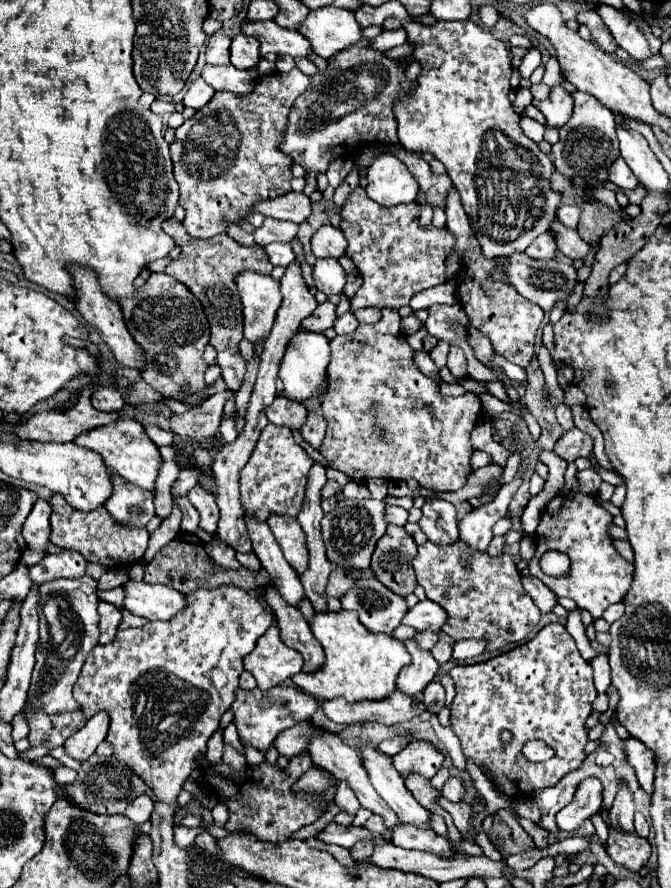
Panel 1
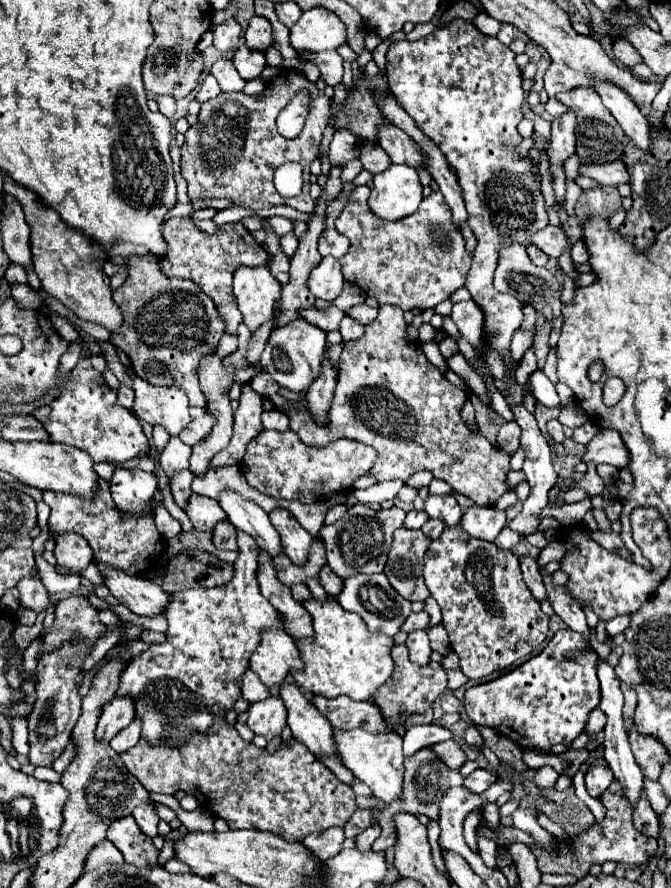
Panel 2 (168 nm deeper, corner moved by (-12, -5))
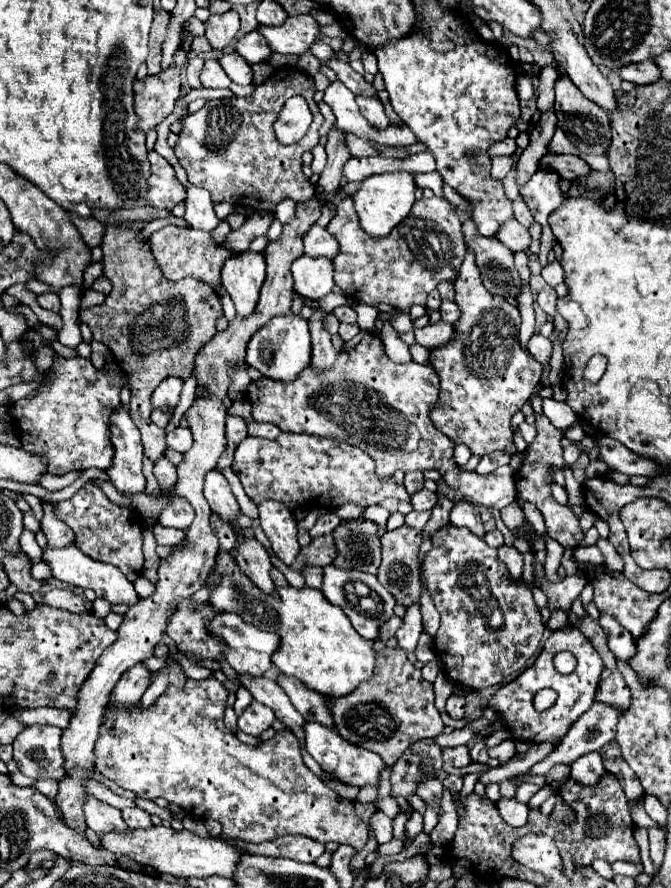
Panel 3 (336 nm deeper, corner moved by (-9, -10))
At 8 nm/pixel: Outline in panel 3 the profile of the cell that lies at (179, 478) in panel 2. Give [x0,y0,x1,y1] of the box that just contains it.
[154,457,178,491]

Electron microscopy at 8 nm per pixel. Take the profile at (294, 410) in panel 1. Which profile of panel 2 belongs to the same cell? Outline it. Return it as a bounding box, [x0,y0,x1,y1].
[261,410,289,432]

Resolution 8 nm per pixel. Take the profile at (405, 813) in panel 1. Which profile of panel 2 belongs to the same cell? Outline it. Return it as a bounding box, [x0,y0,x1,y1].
[333,730,403,804]

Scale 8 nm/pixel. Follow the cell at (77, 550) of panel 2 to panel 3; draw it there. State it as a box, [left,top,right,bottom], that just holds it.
[42,503,74,547]

